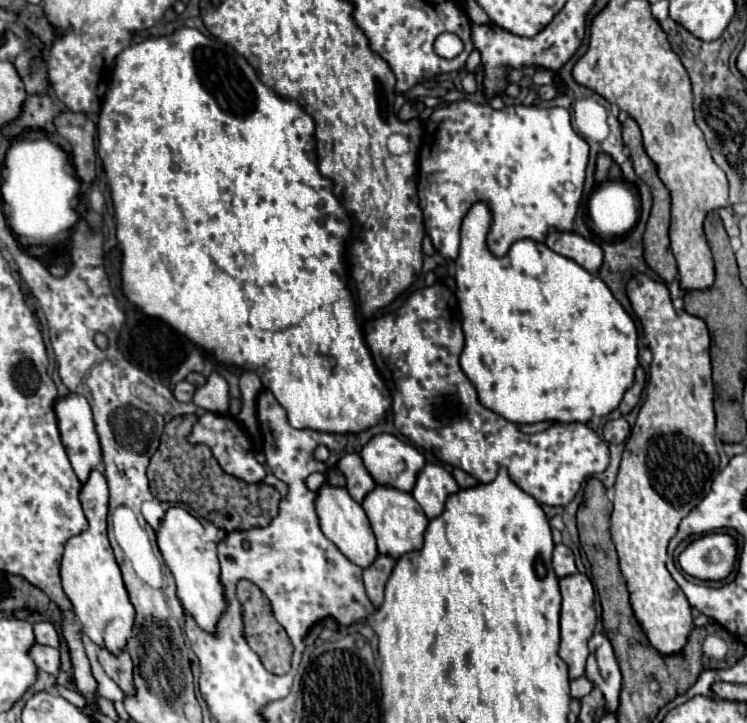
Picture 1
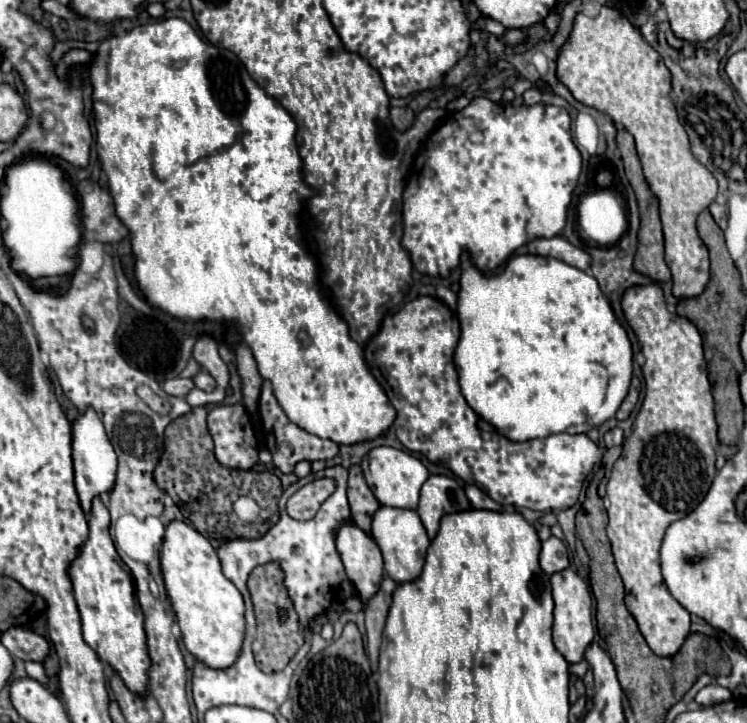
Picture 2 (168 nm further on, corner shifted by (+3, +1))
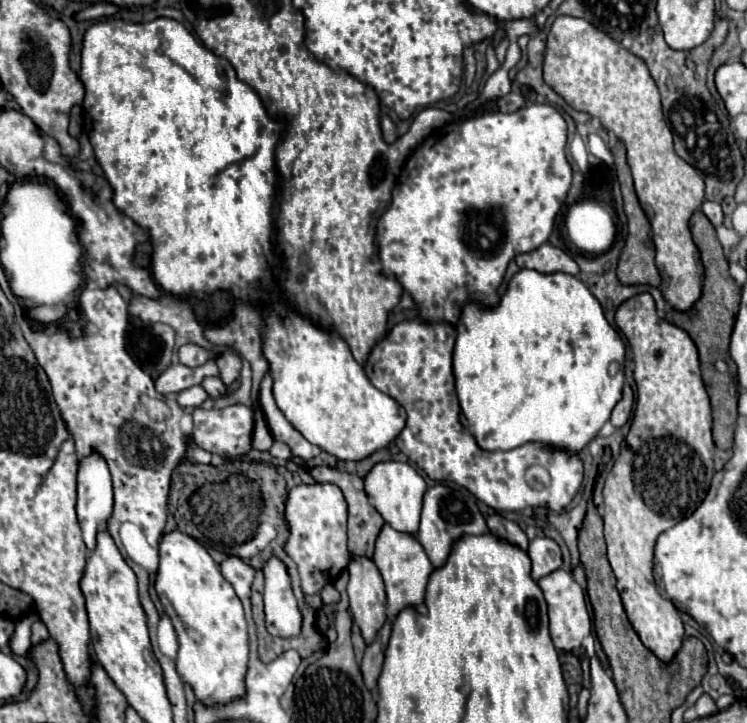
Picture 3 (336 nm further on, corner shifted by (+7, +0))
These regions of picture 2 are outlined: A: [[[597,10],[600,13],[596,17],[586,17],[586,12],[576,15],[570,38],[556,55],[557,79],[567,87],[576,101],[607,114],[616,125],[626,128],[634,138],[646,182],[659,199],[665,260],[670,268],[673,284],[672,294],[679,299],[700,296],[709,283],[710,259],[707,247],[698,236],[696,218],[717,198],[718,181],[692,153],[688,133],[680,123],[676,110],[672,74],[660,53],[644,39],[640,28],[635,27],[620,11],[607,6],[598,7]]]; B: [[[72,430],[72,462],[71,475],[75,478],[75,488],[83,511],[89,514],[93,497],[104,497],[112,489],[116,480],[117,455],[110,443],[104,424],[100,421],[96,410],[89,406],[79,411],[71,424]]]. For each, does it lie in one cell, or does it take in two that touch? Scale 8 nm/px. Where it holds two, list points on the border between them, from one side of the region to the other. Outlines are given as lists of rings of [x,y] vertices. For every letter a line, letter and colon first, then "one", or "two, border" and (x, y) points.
A: one
B: one

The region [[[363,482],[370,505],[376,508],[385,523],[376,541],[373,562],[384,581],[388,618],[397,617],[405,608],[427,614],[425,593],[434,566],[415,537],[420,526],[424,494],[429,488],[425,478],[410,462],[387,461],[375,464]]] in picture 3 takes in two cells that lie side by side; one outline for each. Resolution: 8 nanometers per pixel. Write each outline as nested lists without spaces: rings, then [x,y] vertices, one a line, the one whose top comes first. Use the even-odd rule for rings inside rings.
[[[400,461],[379,462],[372,467],[363,482],[370,505],[380,513],[385,524],[398,532],[414,537],[418,535],[424,494],[429,487],[425,478],[416,471],[414,464]]]
[[[385,524],[376,541],[373,562],[384,581],[388,618],[397,617],[405,608],[414,608],[420,614],[427,614],[425,593],[434,566],[416,537],[398,532]]]

